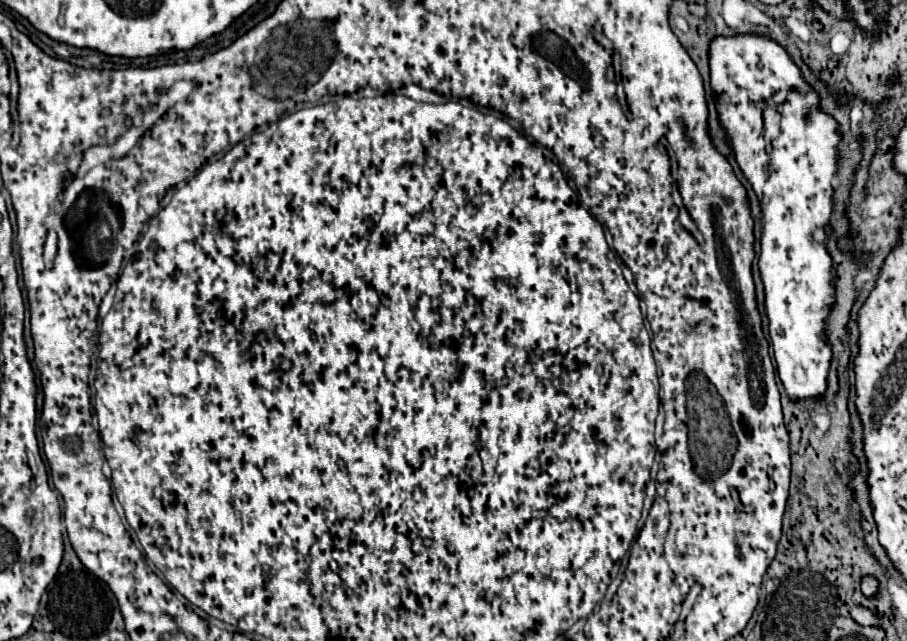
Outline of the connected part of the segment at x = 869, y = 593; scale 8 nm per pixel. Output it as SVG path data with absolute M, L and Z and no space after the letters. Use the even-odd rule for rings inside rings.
M864 575L860 587L862 587L862 593L864 593L868 599L872 599L872 597L876 597L876 593L878 593L878 589L880 589L880 581L878 581L874 575Z

